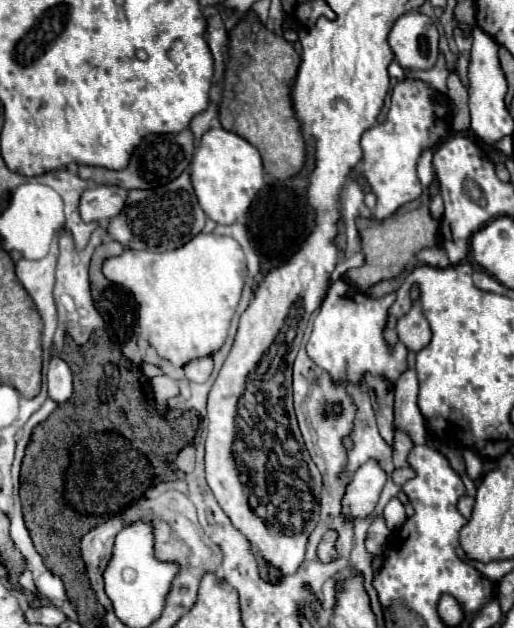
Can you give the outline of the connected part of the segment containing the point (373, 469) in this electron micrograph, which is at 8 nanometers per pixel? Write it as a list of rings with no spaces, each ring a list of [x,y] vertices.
[[[374,460],[362,464],[352,474],[352,480],[346,484],[346,492],[342,498],[342,518],[348,522],[372,514],[378,496],[384,488],[384,482],[386,482],[386,474]]]

